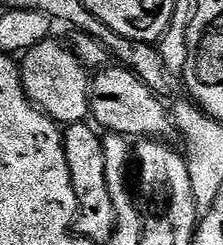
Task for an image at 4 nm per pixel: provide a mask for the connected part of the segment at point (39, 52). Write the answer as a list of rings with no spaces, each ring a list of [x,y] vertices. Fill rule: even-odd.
[[[56,38],[38,42],[38,46],[23,53],[19,66],[24,89],[41,112],[52,117],[61,126],[79,124],[89,119],[94,95],[93,77],[67,43],[59,44]]]

